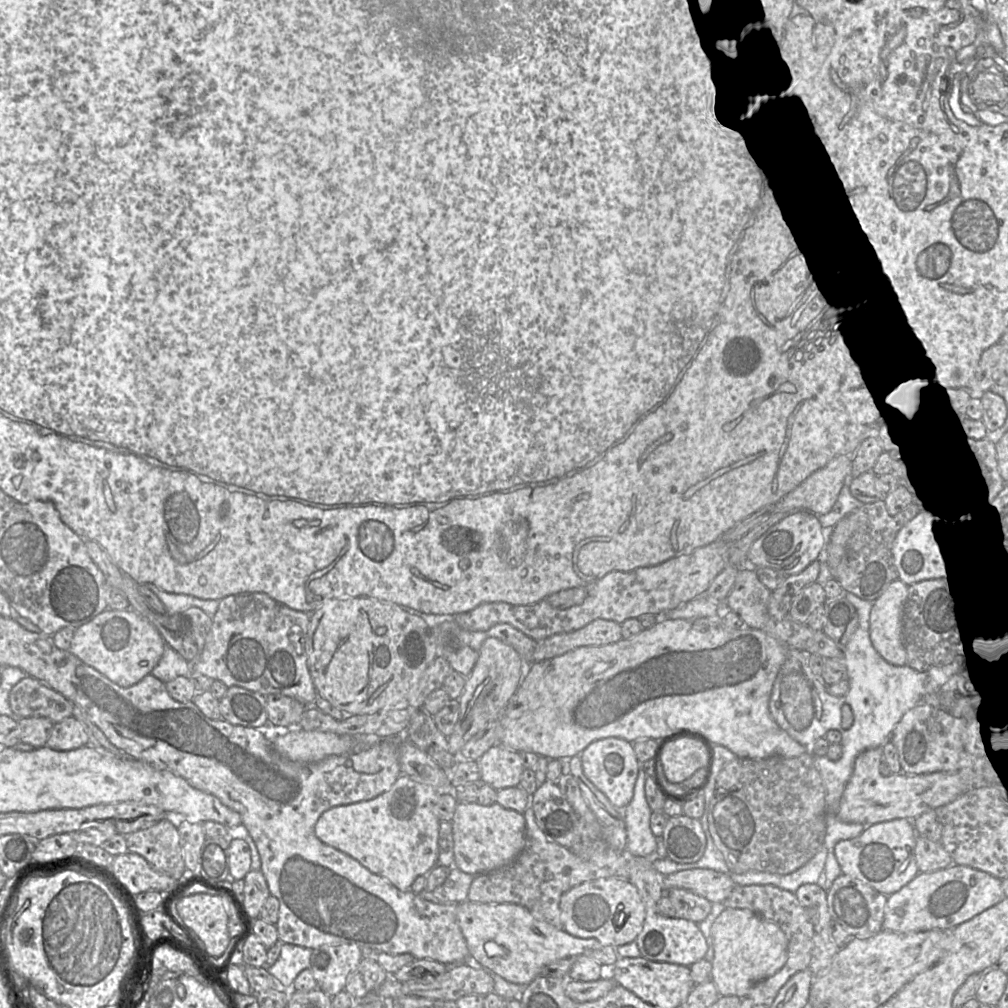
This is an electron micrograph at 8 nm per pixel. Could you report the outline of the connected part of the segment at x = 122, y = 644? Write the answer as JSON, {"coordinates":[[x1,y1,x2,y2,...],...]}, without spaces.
{"coordinates":[[108,608,75,629,68,651,115,684,126,688,151,674,165,648,165,640,147,619,131,609]]}

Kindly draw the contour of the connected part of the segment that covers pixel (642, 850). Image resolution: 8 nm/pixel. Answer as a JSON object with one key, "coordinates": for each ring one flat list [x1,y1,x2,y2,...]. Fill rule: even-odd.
{"coordinates":[[640,763,640,770,639,770,637,780,635,783,633,798,631,802,625,808,625,826,626,826,625,828,627,831,626,854,628,856,633,856,633,857,652,858,655,855,657,842,656,842,656,837,650,828,650,816,652,814,652,810,650,809,646,800,646,796,645,796,645,781,646,781,647,775,644,771,641,770,642,764,643,763]]}

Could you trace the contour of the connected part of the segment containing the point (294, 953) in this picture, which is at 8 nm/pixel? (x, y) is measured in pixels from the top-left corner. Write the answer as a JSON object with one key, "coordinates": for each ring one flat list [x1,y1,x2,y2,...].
{"coordinates":[[284,943,278,960,267,970,280,984,291,991,299,973,310,968,312,951,310,948]]}

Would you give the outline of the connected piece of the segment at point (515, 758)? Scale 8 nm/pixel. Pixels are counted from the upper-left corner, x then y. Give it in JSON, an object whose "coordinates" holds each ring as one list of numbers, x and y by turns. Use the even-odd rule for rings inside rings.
{"coordinates":[[502,745,491,747,477,761,480,769,480,782,501,790,519,786,525,770,520,752]]}

